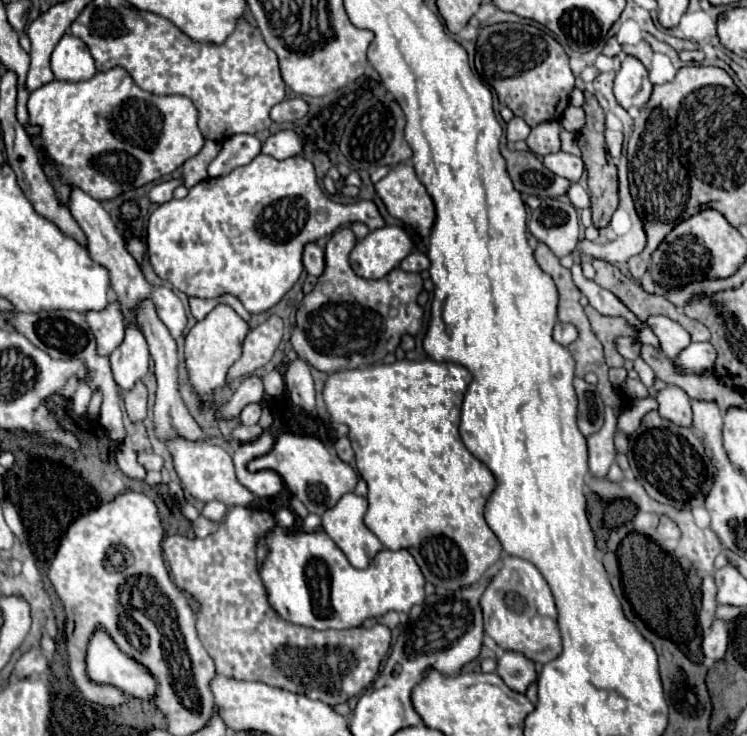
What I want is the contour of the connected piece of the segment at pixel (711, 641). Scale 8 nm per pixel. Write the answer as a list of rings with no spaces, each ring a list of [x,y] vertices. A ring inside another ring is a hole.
[[[715,620],[713,626],[711,626],[711,632],[703,638],[703,654],[709,658],[709,660],[721,660],[725,656],[725,650],[727,650],[727,644],[729,644],[729,628],[727,628],[727,622],[725,620]]]

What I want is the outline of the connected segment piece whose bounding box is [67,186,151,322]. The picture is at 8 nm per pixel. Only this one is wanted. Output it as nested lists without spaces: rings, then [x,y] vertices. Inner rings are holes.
[[[71,186],[71,192],[69,192],[69,200],[67,200],[67,208],[71,212],[71,216],[77,220],[77,224],[83,228],[83,232],[87,234],[87,250],[91,254],[91,258],[101,264],[103,268],[109,270],[111,274],[111,288],[115,292],[115,298],[117,302],[121,304],[121,310],[123,310],[123,316],[125,316],[125,322],[135,322],[133,316],[131,316],[131,308],[137,308],[139,300],[147,298],[151,294],[151,286],[147,284],[143,272],[139,270],[135,258],[127,252],[125,248],[125,240],[121,236],[121,232],[117,230],[115,222],[111,220],[111,216],[103,210],[101,202],[91,198],[89,194],[85,194],[83,190],[79,190],[77,186]]]

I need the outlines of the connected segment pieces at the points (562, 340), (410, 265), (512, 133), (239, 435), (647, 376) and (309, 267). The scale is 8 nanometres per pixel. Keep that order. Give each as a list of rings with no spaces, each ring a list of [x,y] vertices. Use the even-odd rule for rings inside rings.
[[[557,322],[557,324],[555,324],[553,338],[555,338],[561,346],[569,346],[569,344],[575,340],[575,326],[573,326],[573,324]]]
[[[411,252],[403,262],[401,262],[401,270],[405,272],[423,272],[429,268],[429,258],[421,252]]]
[[[515,116],[515,118],[507,124],[507,142],[513,144],[513,142],[517,142],[517,140],[527,140],[529,132],[531,132],[531,128],[527,126],[527,122],[525,122],[523,118]]]
[[[239,424],[237,428],[231,430],[231,438],[229,440],[241,440],[241,442],[249,442],[249,440],[255,440],[255,436],[259,436],[263,432],[263,428],[259,424],[253,424],[253,426],[245,426],[245,424]]]
[[[641,358],[635,360],[635,372],[639,374],[639,378],[641,378],[641,382],[643,382],[645,386],[651,386],[651,384],[653,384],[655,374],[653,374],[653,370],[651,370],[651,368],[641,360]]]
[[[309,242],[305,246],[305,250],[303,250],[303,266],[313,276],[319,276],[323,272],[323,250],[315,242]]]

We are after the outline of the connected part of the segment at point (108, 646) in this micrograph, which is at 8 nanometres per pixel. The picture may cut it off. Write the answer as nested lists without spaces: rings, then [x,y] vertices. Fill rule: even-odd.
[[[98,629],[92,635],[87,648],[87,672],[89,678],[99,682],[99,684],[113,684],[115,688],[119,688],[121,692],[125,692],[131,698],[149,702],[155,698],[157,694],[157,680],[155,676],[135,658],[123,654],[123,652],[115,646],[115,643],[104,629]]]

